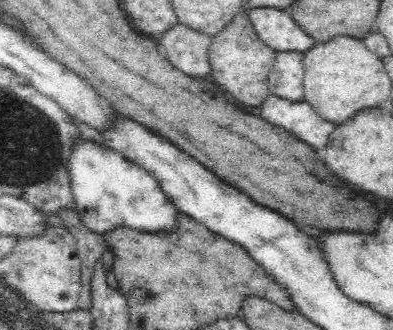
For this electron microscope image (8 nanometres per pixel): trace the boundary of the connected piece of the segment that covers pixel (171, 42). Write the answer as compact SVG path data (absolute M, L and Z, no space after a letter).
M177 23L158 37L162 53L177 70L189 76L208 78L211 36Z

